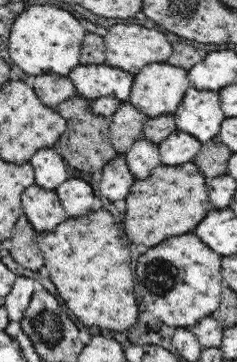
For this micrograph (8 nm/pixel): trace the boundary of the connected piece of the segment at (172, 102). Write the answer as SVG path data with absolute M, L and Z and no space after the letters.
M167 62L148 64L133 76L128 102L148 118L173 116L190 86L184 68Z

